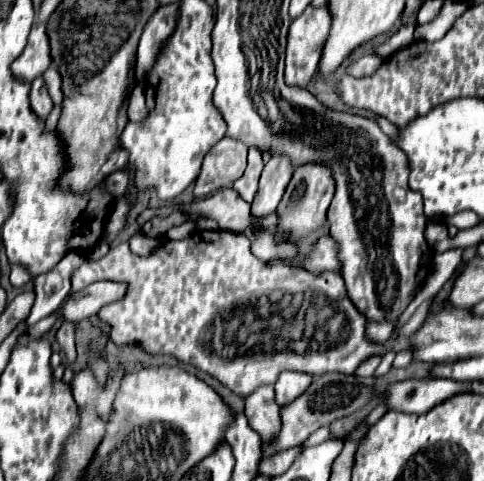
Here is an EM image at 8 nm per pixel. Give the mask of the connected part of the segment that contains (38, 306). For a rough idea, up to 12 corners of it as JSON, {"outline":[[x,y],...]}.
{"outline":[[69,253],[33,279],[29,326],[57,311],[71,291],[71,273],[85,261]]}

